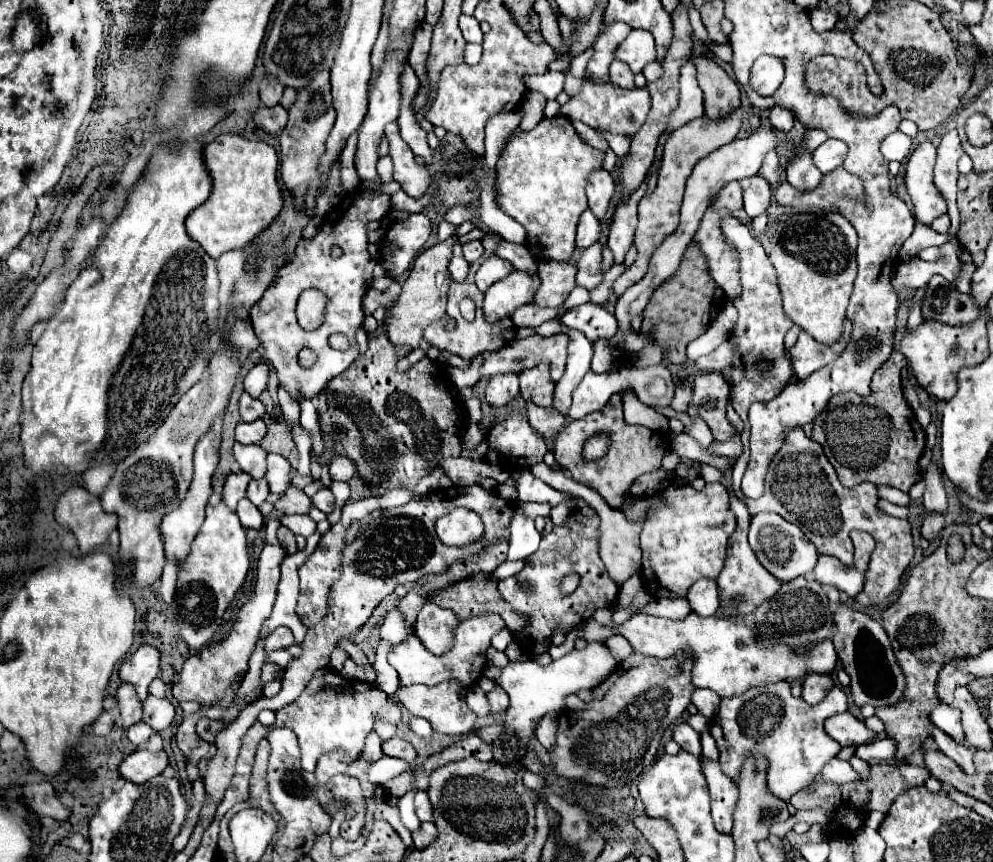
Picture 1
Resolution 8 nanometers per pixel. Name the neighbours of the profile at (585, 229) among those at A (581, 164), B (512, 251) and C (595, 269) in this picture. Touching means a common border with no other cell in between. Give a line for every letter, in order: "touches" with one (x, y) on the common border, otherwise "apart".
A: touches (576, 229)
B: apart
C: touches (588, 246)

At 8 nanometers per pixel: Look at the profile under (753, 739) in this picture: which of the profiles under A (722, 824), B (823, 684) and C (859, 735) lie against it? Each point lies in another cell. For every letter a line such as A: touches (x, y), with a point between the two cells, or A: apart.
A: touches (725, 773)
B: touches (814, 703)
C: touches (827, 733)

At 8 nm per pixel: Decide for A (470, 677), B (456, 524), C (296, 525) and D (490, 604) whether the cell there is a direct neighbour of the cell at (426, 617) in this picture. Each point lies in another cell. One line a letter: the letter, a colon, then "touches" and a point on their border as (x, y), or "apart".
A: touches (430, 651)
B: apart
C: apart
D: touches (446, 608)

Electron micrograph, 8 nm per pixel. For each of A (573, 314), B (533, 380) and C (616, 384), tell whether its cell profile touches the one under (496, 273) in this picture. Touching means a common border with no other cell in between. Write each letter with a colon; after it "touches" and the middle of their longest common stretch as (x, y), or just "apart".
A: apart
B: apart
C: apart

